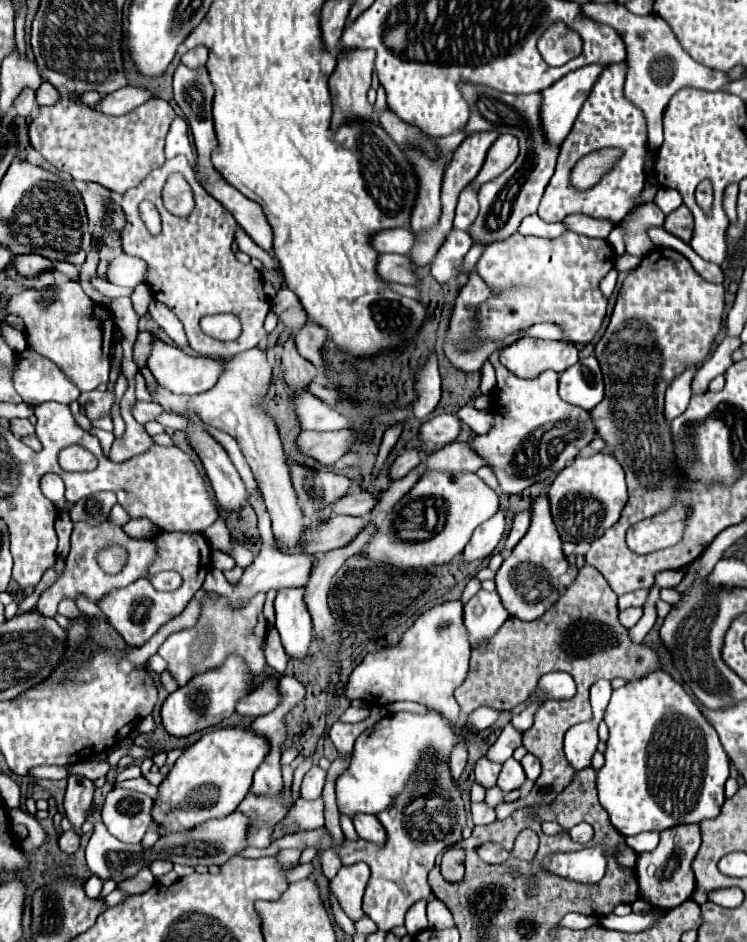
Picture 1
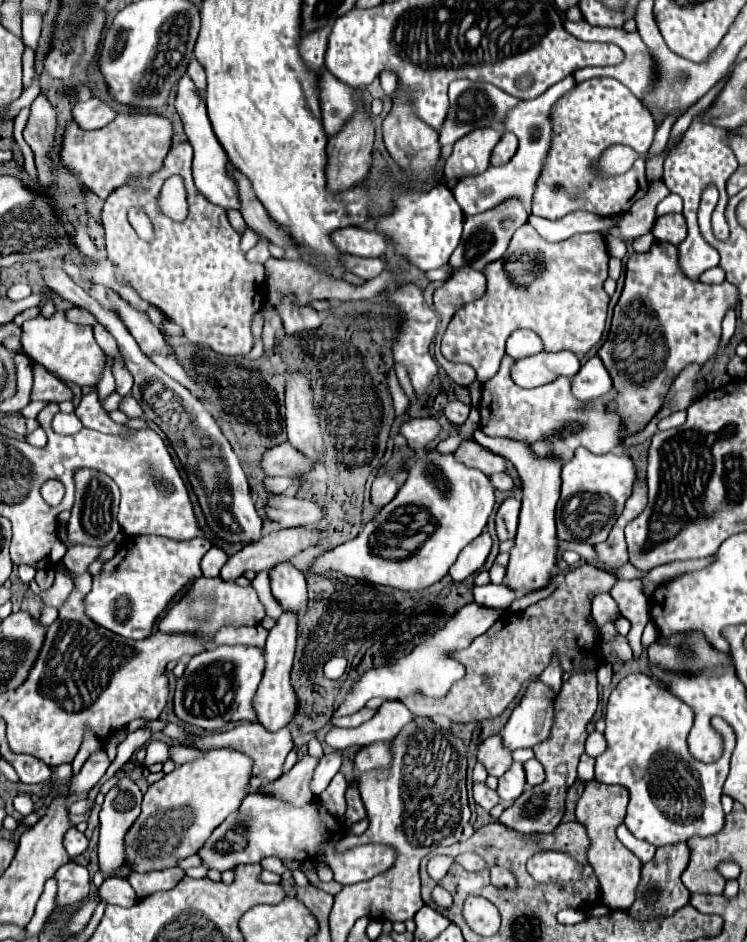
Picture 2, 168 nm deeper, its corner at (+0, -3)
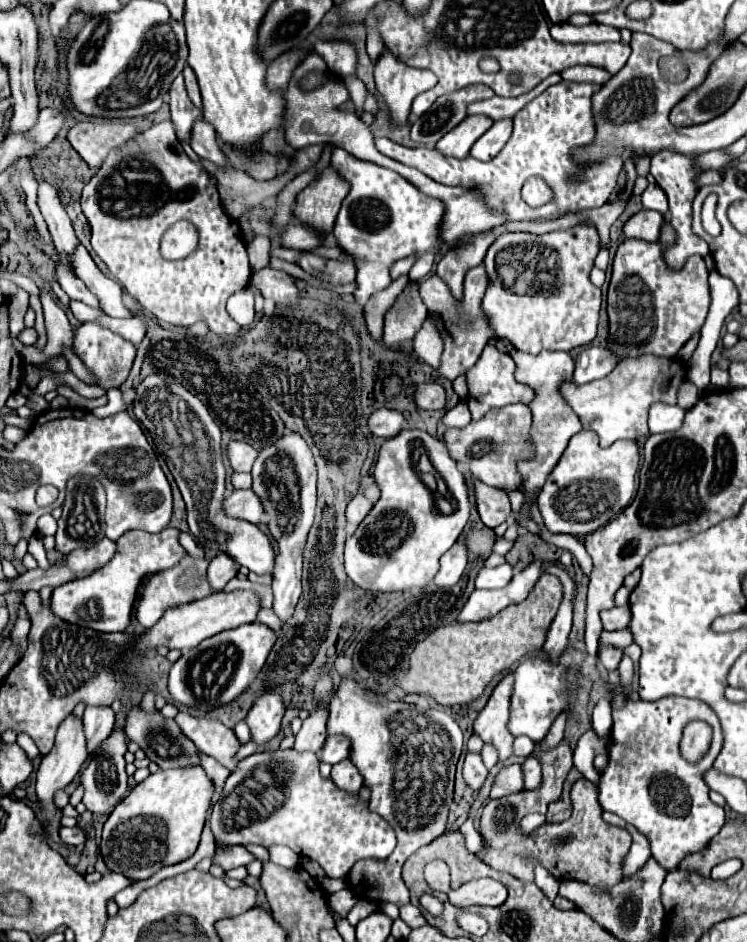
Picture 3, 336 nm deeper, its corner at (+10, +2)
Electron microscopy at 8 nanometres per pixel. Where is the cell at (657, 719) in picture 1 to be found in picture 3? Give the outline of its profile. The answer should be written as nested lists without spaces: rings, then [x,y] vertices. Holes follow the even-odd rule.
[[[626,695],[624,707],[612,709],[608,765],[600,771],[598,801],[604,811],[616,813],[634,825],[650,841],[652,857],[668,871],[678,867],[688,853],[704,849],[724,825],[724,809],[710,801],[710,789],[704,781],[722,743],[724,733],[716,713],[698,699],[662,697],[658,701],[630,701]],[[692,719],[702,719],[714,729],[710,751],[700,763],[684,761],[678,751],[680,731]]]

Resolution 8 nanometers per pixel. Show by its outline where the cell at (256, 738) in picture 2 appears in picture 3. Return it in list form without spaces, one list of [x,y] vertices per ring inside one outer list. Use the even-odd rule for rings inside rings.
[[[180,711],[174,717],[176,725],[184,735],[206,755],[214,757],[220,765],[224,765],[228,771],[234,771],[238,765],[236,753],[240,749],[240,741],[236,733],[222,725],[220,721],[212,721],[208,717],[194,717],[186,711]]]

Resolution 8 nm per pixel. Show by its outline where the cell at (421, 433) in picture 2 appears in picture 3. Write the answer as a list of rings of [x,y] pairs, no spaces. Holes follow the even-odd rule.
[[[378,409],[370,415],[368,419],[368,427],[376,437],[396,437],[402,429],[406,429],[406,419],[400,411],[394,409]]]

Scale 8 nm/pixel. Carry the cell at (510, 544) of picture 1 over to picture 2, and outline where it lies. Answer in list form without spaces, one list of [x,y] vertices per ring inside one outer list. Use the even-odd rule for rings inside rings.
[[[510,496],[506,498],[498,512],[496,512],[496,534],[498,534],[498,540],[504,542],[508,538],[514,538],[516,536],[516,528],[518,528],[518,512],[520,512],[520,500]]]

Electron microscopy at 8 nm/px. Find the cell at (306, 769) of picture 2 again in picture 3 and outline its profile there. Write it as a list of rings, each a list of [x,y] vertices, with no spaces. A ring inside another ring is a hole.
[[[324,705],[316,707],[308,719],[304,719],[300,733],[296,735],[296,743],[294,749],[304,753],[304,751],[312,751],[318,753],[320,747],[326,741],[326,721],[328,721],[328,709]]]

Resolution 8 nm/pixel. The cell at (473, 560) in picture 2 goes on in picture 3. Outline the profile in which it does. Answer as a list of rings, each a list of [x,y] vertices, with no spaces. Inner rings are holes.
[[[460,537],[460,543],[456,543],[456,547],[450,547],[450,551],[446,551],[446,555],[442,555],[440,571],[434,577],[434,583],[438,587],[456,585],[466,569],[466,563],[468,563],[468,547],[464,543],[464,537]]]

